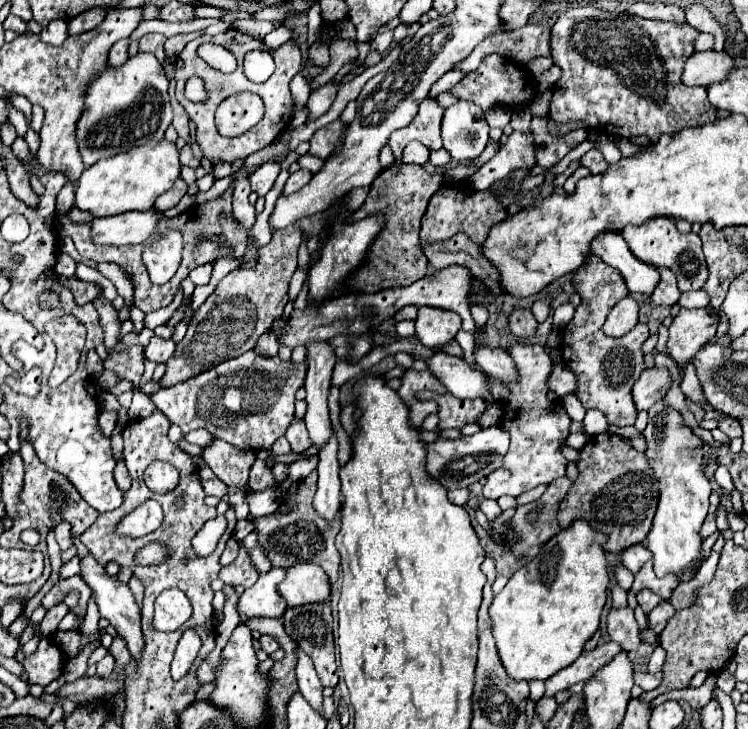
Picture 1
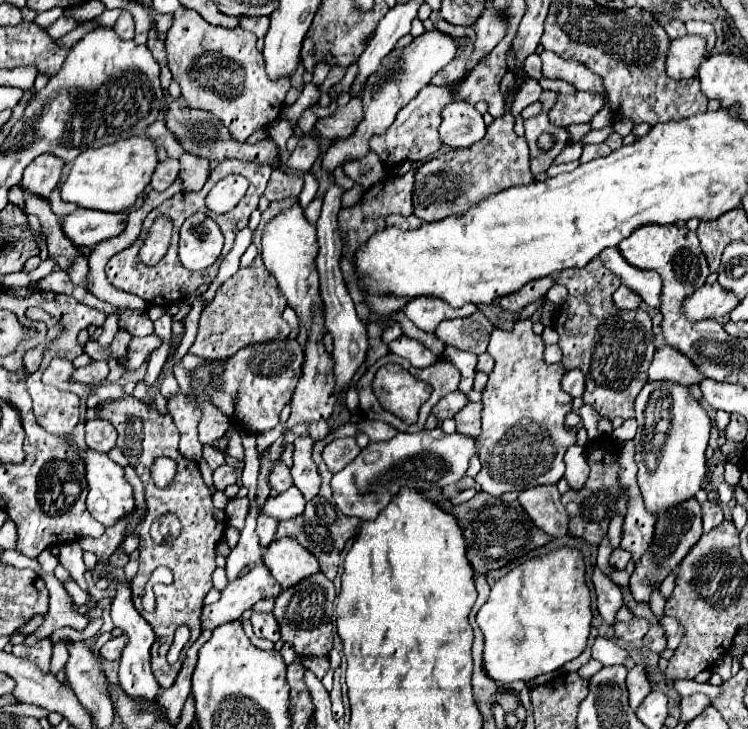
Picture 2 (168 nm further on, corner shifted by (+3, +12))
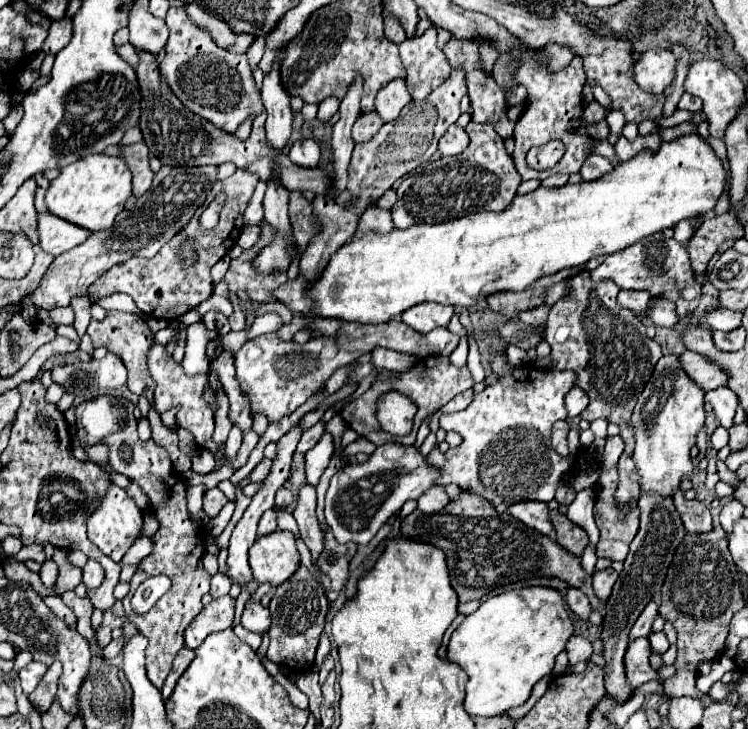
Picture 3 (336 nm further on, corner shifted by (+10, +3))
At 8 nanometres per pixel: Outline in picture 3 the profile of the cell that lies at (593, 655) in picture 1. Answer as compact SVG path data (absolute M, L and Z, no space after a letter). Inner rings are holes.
M650 601L630 631L630 643L636 641L636 637L646 637L652 631L652 621L656 615L658 615L658 605L654 601Z

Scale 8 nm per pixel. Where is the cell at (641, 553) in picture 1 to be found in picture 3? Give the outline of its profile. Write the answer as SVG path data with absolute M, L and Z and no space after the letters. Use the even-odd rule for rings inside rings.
M604 569L594 573L594 591L600 599L606 599L612 593L612 587L618 579L618 573L614 569Z

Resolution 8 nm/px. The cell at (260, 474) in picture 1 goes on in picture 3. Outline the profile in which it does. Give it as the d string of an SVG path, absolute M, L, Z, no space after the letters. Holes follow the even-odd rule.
M280 487L276 491L276 507L290 507L294 503L294 495L290 489L286 487Z

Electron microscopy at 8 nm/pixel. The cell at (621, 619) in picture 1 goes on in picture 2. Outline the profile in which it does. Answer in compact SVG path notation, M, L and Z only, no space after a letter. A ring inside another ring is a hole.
M599 568L593 570L591 582L595 588L595 598L597 598L597 612L607 624L615 624L615 614L623 606L621 604L621 590L617 584L613 584Z

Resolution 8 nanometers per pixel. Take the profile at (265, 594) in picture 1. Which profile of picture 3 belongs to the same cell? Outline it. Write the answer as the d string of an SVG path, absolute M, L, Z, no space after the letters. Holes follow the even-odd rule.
M230 595L214 599L210 605L206 605L188 625L184 637L186 637L186 647L196 649L210 633L224 631L232 627L234 621L234 607L236 599Z

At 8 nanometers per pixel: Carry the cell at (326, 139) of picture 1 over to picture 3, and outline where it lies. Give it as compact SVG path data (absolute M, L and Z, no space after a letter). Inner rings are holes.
M364 113L356 119L354 127L352 127L352 139L354 143L362 143L362 141L370 141L376 133L376 129L382 127L382 119L376 117L376 113Z

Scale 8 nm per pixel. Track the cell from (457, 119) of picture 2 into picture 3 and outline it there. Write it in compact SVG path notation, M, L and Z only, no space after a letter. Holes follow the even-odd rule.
M456 123L448 127L448 131L440 137L440 143L438 143L438 151L444 157L460 155L466 147L468 147L468 133L464 127L460 127Z

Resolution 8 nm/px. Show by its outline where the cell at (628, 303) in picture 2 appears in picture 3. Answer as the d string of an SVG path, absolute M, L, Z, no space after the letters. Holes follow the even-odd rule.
M620 291L618 293L618 303L634 313L644 311L648 305L648 299L650 299L648 291Z

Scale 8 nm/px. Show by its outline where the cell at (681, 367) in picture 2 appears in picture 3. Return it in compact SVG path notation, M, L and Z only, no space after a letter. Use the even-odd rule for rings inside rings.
M684 351L680 355L680 367L684 369L684 373L688 373L688 377L692 377L692 381L696 381L696 385L706 391L726 385L726 375L722 373L722 369L706 361L704 357L698 357L696 353Z

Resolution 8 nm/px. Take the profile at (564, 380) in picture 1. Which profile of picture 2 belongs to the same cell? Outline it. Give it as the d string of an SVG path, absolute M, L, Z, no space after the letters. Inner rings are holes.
M567 370L561 384L563 384L563 390L569 392L573 398L583 396L585 392L585 376L579 370Z

